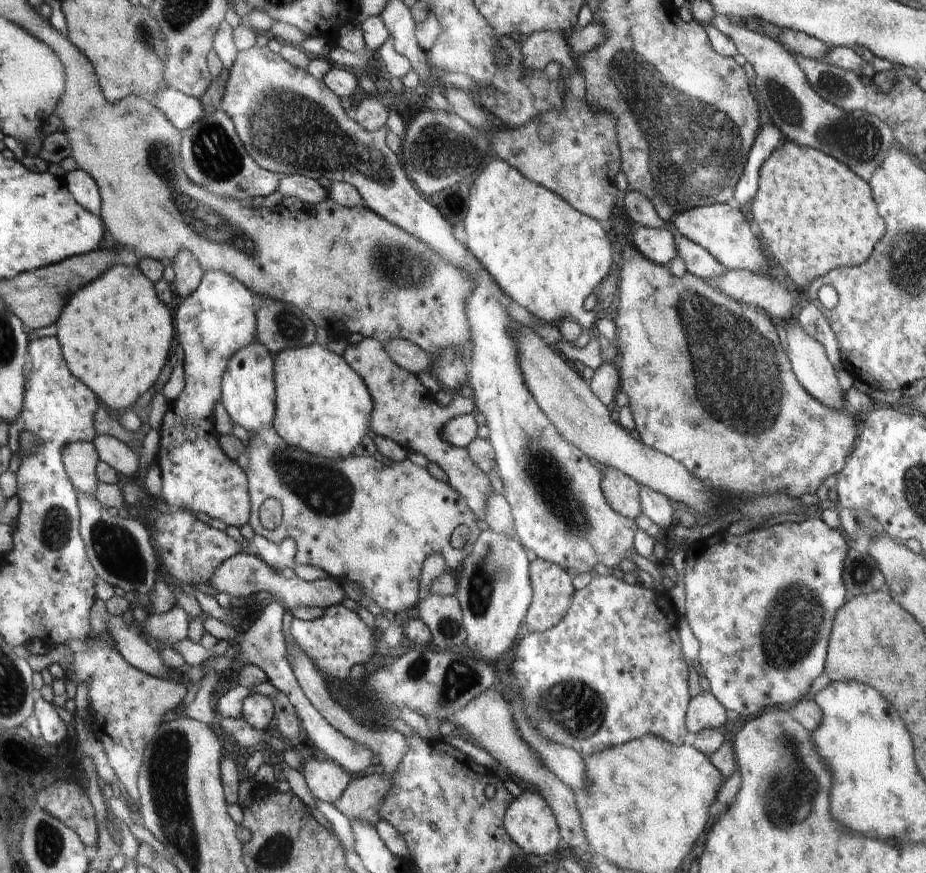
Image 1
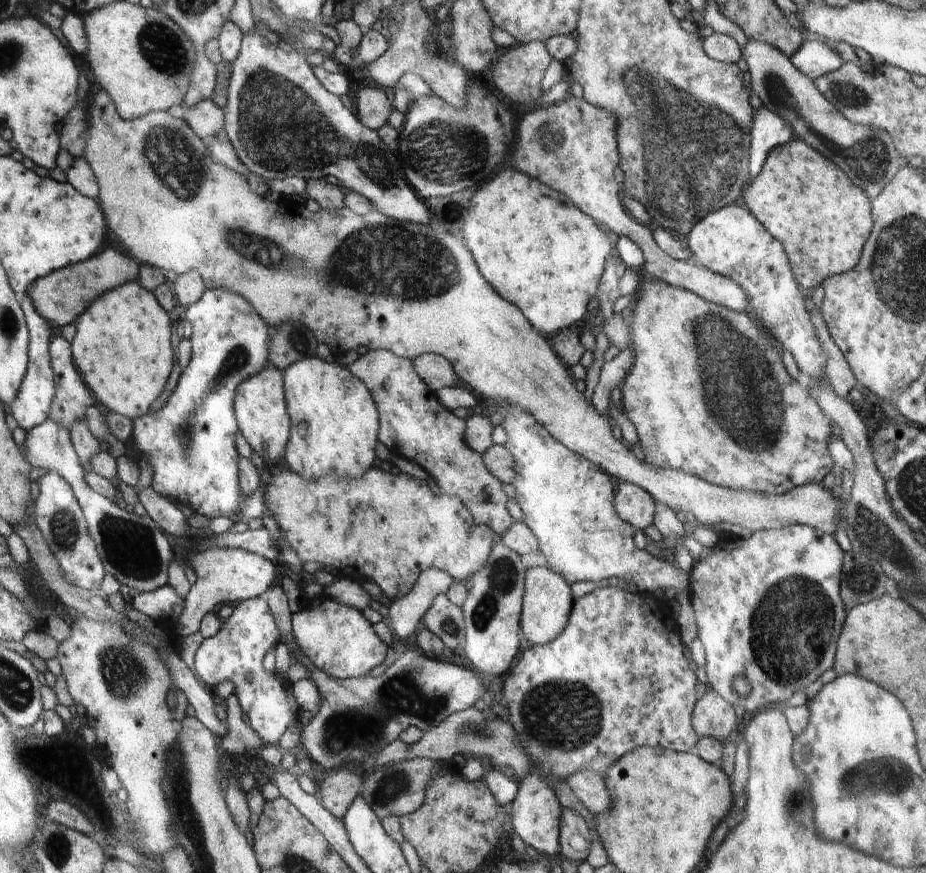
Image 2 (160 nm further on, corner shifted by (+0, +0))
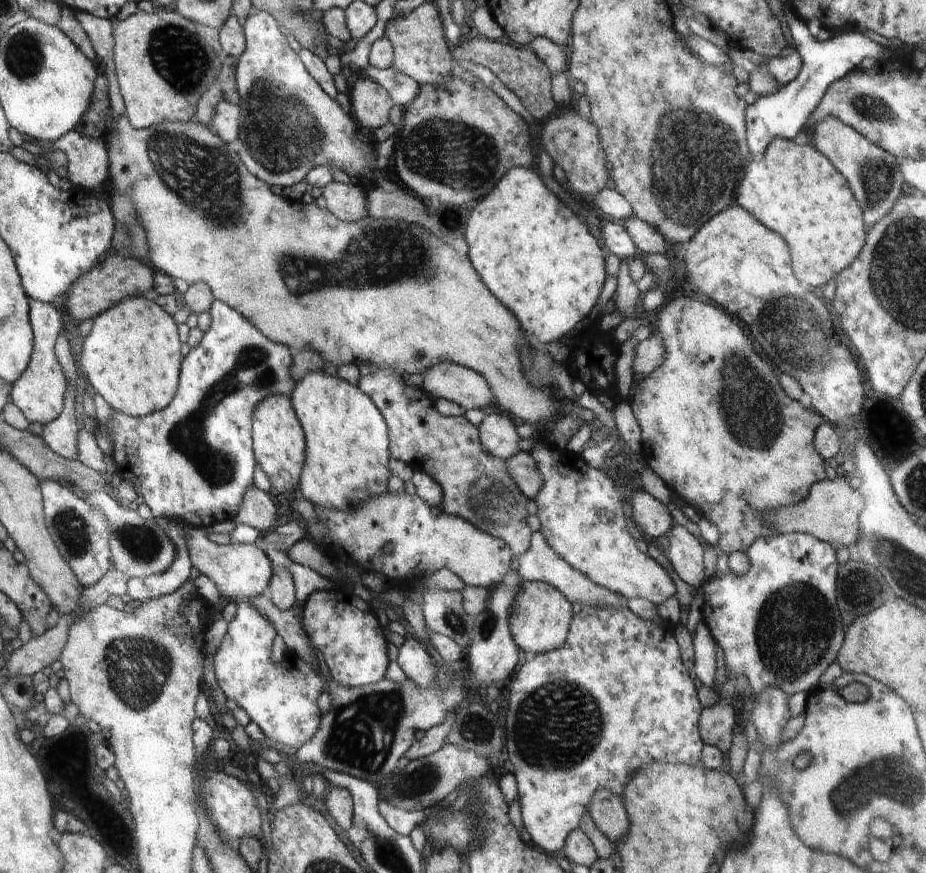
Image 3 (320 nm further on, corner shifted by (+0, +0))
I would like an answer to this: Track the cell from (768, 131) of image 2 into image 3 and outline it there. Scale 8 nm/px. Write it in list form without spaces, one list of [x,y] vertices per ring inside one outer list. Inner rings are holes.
[[[783,4],[783,10],[788,18],[788,28],[802,64],[798,76],[791,83],[780,86],[772,94],[757,97],[753,104],[748,105],[746,109],[748,146],[752,146],[752,154],[762,154],[773,138],[793,140],[800,130],[807,130],[811,114],[826,94],[830,84],[860,67],[860,62],[864,58],[875,58],[878,61],[887,57],[887,50],[883,45],[874,41],[869,35],[854,30],[838,34],[827,33],[825,36],[814,38],[808,31],[806,22],[800,20],[788,4]]]

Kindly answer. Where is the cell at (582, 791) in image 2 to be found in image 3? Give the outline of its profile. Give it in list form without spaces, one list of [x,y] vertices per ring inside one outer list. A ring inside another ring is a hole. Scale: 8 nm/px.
[[[606,789],[597,790],[588,812],[600,832],[607,836],[614,846],[628,836],[630,822],[626,816],[627,810],[624,810],[622,798],[614,792],[608,792]]]

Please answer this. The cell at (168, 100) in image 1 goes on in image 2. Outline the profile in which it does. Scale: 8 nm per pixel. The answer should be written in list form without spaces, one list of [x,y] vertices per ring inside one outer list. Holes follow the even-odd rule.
[[[210,99],[184,110],[182,118],[200,134],[200,138],[214,138],[224,128],[224,108],[218,108]]]

